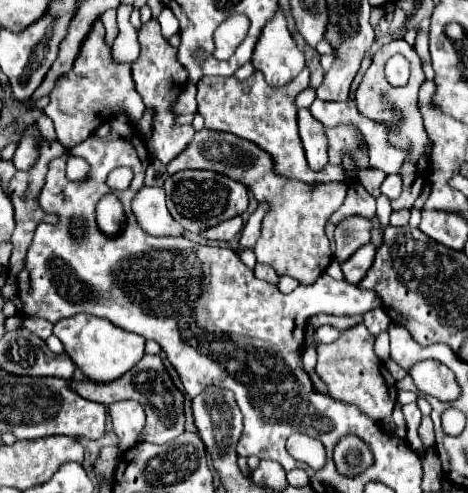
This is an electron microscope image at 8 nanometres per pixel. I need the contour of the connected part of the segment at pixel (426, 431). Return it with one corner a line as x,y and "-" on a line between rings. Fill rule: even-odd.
422,417
418,433
420,433
420,439
422,439
424,447
432,449
434,447
434,429
432,429
432,419
430,417

